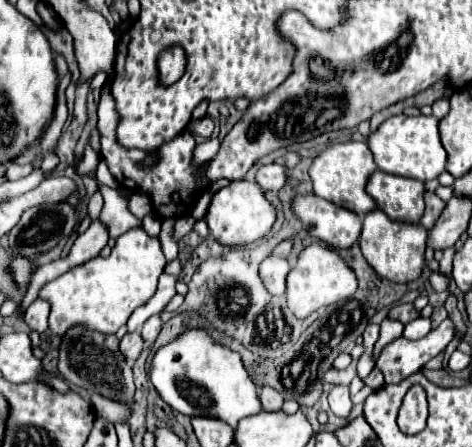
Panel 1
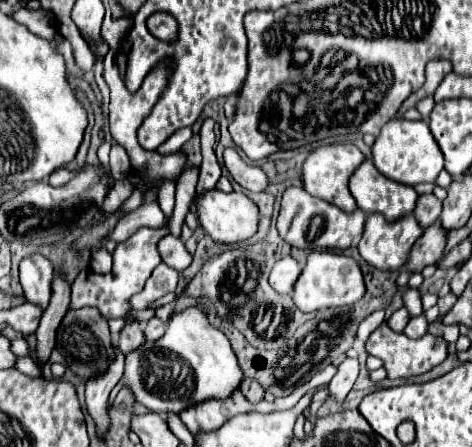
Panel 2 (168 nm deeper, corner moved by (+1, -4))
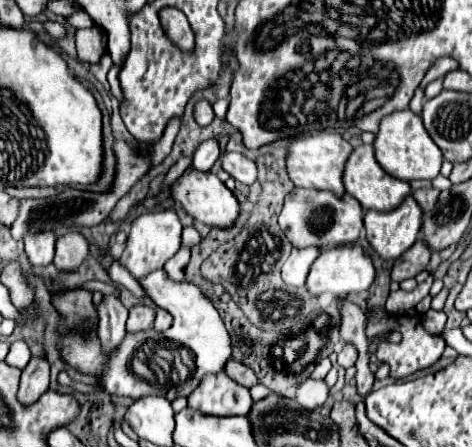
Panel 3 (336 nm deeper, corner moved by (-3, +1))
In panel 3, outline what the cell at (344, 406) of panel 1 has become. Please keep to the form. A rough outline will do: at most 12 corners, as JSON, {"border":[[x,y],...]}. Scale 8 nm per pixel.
{"border":[[344,343],[338,353],[338,363],[344,369],[352,367],[358,359],[356,347]]}

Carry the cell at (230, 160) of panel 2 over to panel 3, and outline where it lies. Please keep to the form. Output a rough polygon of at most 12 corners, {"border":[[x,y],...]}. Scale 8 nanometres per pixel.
{"border":[[224,153],[222,169],[244,185],[256,181],[256,163]]}

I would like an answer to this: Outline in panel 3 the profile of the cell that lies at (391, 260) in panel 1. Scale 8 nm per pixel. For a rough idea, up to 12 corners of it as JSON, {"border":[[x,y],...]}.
{"border":[[408,195],[396,209],[366,209],[374,251],[398,259],[420,233],[422,209]]}

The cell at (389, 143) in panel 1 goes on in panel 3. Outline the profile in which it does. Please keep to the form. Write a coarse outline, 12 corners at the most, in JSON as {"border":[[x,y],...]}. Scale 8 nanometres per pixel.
{"border":[[420,115],[380,121],[376,161],[400,181],[432,181],[442,151]]}

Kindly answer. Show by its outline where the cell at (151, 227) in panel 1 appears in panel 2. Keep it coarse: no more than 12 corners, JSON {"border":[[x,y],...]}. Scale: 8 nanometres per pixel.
{"border":[[160,238],[158,252],[164,264],[182,272],[192,256],[180,238]]}

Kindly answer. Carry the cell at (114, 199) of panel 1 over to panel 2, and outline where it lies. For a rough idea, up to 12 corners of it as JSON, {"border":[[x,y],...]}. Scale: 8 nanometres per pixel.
{"border":[[68,168],[56,170],[50,178],[50,186],[62,186],[70,182],[80,170]]}

